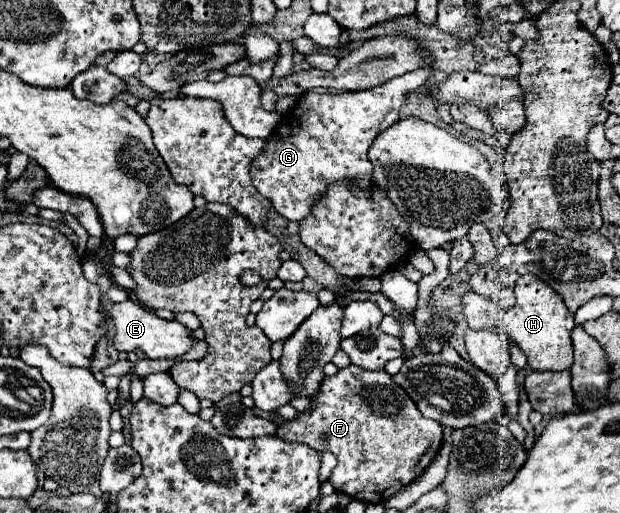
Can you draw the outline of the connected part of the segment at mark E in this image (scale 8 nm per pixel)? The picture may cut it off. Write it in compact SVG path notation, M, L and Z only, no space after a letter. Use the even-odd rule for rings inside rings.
M127 300L121 304L113 304L109 310L109 318L115 326L115 338L113 338L113 346L117 352L135 352L141 350L147 358L157 360L157 358L177 358L183 356L187 350L193 348L195 340L189 336L189 330L179 324L177 320L169 322L159 318L155 312L143 308L141 304Z

